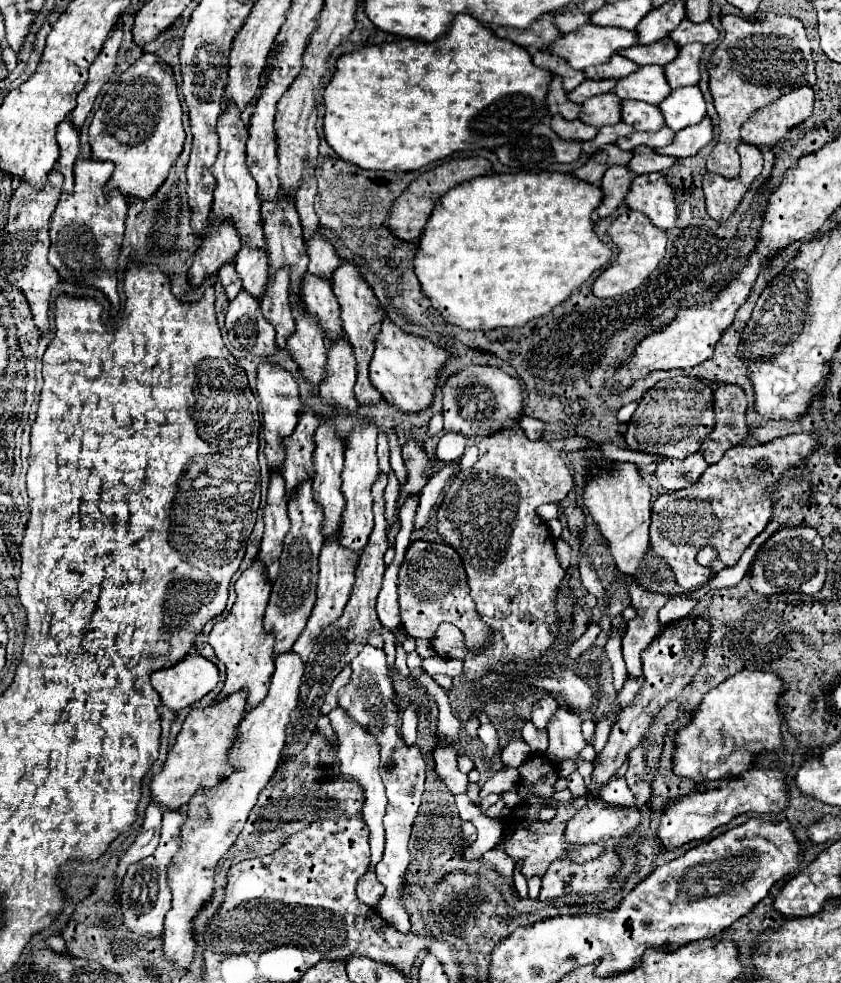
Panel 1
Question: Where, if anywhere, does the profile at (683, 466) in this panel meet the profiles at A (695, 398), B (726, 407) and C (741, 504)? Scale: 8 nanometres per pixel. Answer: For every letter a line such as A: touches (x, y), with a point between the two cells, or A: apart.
A: touches (680, 459)
B: touches (703, 458)
C: touches (691, 484)

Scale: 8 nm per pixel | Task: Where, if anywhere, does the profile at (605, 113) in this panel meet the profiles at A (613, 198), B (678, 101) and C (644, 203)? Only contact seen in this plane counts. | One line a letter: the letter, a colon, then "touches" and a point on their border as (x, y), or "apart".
A: apart
B: apart
C: apart

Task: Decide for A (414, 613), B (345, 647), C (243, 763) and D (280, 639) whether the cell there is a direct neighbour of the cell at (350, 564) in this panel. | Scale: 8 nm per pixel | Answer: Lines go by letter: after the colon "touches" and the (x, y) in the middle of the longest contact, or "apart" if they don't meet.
A: apart
B: touches (340, 615)
C: touches (298, 656)
D: touches (315, 593)

